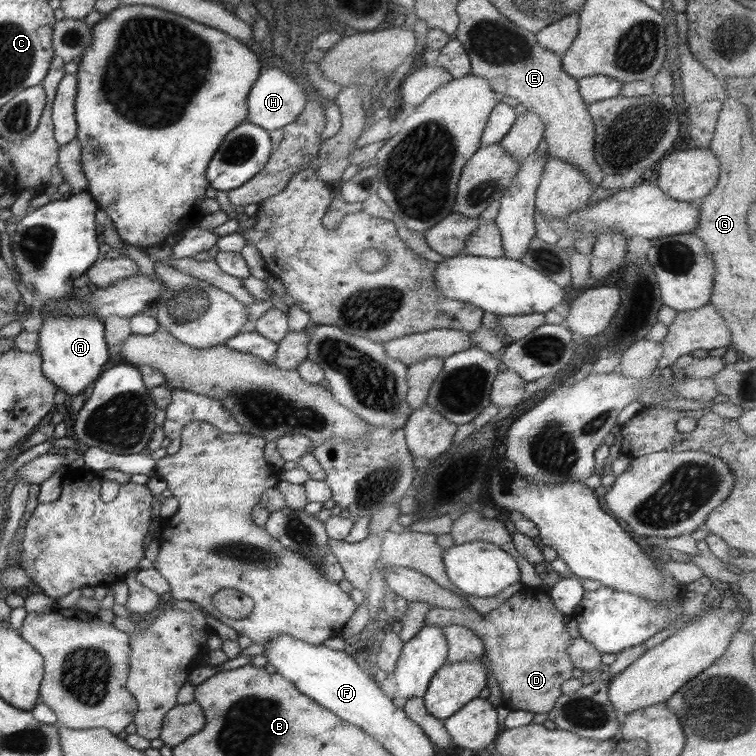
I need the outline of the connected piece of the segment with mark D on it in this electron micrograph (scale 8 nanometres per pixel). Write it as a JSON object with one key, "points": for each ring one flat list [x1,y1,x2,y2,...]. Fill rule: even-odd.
{"points":[[526,587,512,594,498,608,484,615,471,607,467,610,431,607,425,615,425,624,433,624,437,627,455,624,471,629,477,638,481,639,488,674,495,678,496,686,499,686,502,695,500,705,509,711,527,710,533,714,541,714,548,713,553,708,557,697,561,694,561,683,571,678,571,671,574,668,567,656,567,647,571,645,571,639,564,626,565,619,566,616,554,607,547,592,540,587]]}

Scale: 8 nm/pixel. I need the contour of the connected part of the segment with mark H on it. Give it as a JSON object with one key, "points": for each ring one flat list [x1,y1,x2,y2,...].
{"points":[[274,67,265,70,247,94,247,118,245,120,251,121,251,123,268,132,277,128,282,129,283,126,293,122,301,114,303,106,309,101,305,97,306,91,303,89,303,86,297,84,289,74,285,74,283,69]]}

